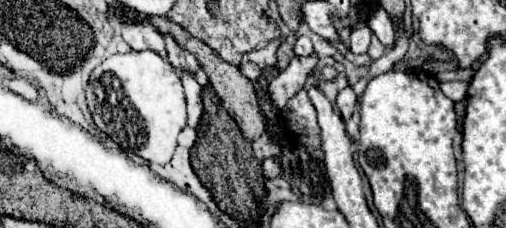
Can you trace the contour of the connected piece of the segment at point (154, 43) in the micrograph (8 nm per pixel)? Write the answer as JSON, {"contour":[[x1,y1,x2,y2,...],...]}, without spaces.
{"contour":[[125,21,123,23,123,29,121,29,121,35,123,35,125,43,133,51,151,49,151,51,159,53,163,59,167,59,167,51,165,51,163,37,147,21]]}

